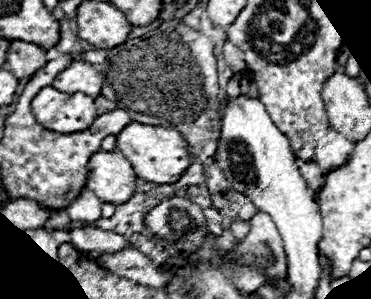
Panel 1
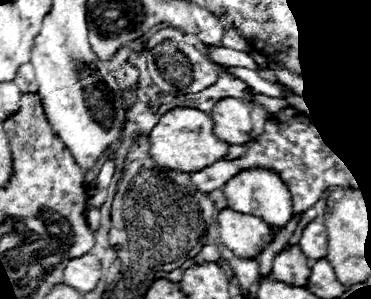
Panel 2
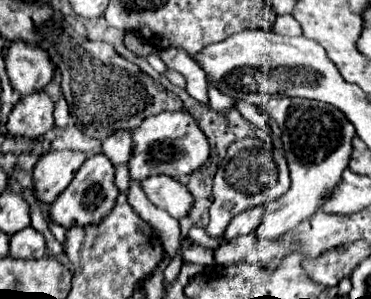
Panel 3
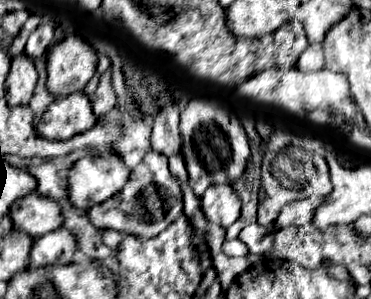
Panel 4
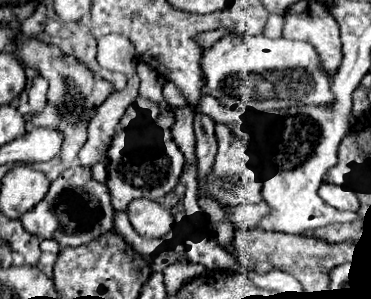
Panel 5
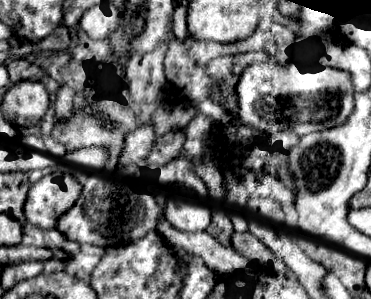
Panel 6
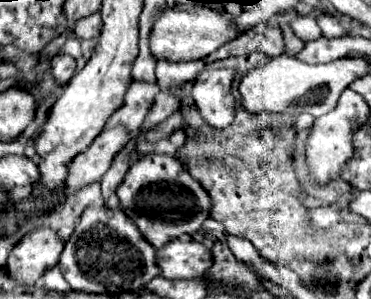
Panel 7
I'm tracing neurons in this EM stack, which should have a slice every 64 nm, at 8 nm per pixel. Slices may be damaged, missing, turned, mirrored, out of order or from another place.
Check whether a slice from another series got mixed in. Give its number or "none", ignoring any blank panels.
none

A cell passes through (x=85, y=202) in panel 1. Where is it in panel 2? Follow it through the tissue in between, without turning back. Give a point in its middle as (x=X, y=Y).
(x=272, y=104)

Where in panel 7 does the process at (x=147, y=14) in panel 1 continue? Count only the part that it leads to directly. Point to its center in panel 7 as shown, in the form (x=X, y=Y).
(x=12, y=111)

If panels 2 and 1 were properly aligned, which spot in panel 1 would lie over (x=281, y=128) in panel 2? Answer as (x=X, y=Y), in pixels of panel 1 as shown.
(x=64, y=187)

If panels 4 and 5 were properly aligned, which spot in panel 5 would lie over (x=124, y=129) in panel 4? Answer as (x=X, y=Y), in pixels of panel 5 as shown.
(x=53, y=144)

